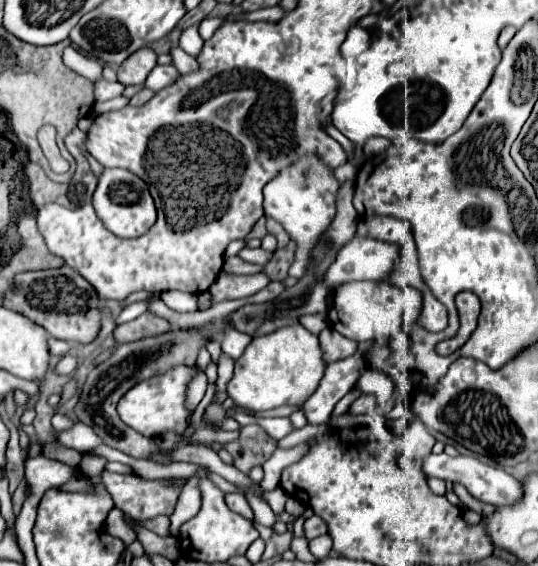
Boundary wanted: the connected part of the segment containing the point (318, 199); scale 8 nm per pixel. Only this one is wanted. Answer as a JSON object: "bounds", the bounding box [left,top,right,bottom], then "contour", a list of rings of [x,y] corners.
{"bounds":[265,159,339,277],"contour":[[[299,159],[291,167],[283,169],[277,179],[269,181],[265,187],[265,215],[277,219],[289,233],[289,237],[297,244],[295,260],[289,275],[301,277],[305,273],[305,267],[309,263],[309,251],[317,237],[329,227],[331,219],[335,217],[335,193],[337,193],[339,181],[331,175],[331,169],[323,165],[319,159]]]}

